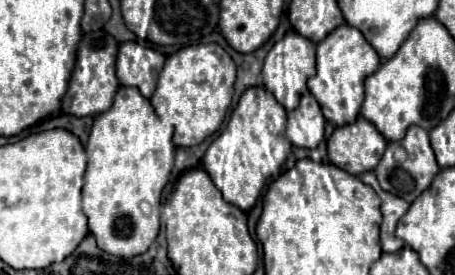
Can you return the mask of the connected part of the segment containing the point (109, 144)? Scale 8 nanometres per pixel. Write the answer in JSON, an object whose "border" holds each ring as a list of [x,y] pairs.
{"border":[[[119,87],[111,109],[95,117],[85,147],[89,161],[83,185],[83,211],[89,217],[89,231],[103,251],[117,257],[133,257],[145,253],[155,241],[160,230],[161,194],[169,181],[175,157],[171,133],[173,131],[161,123],[149,99],[143,97],[137,87]]]}

